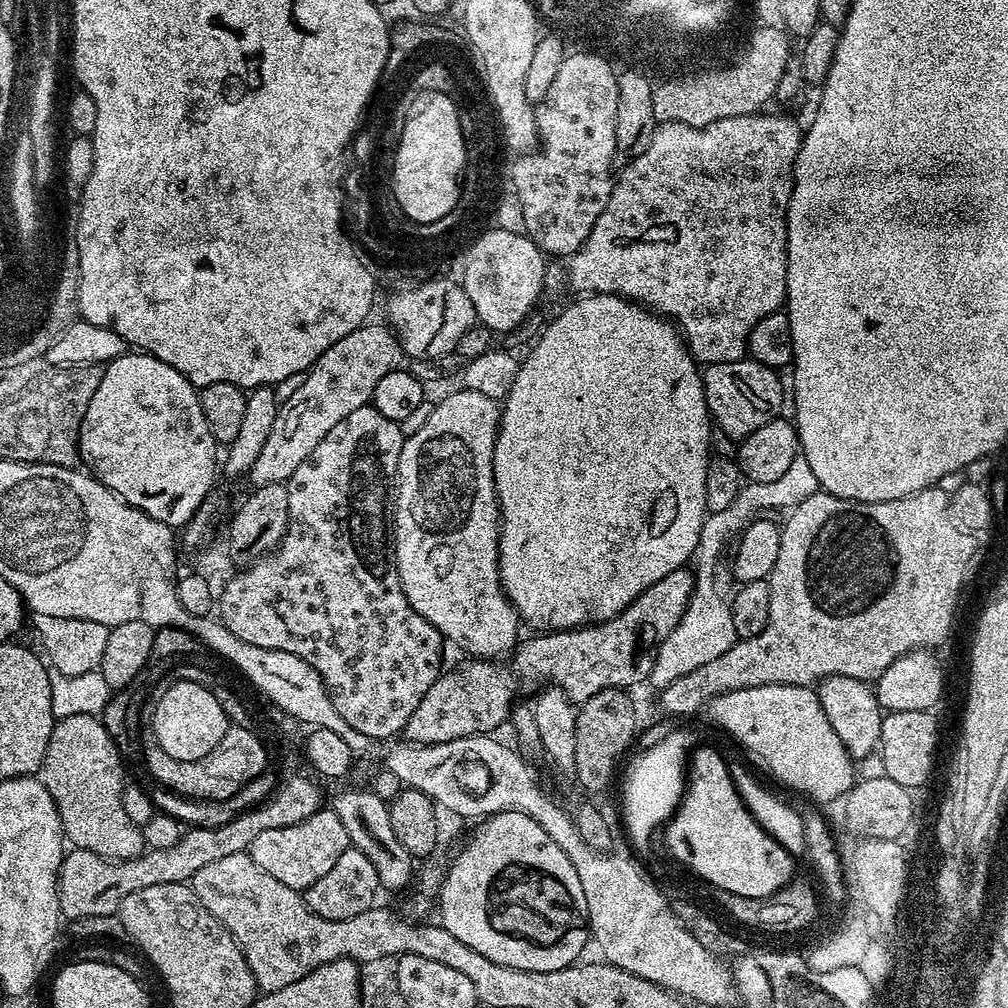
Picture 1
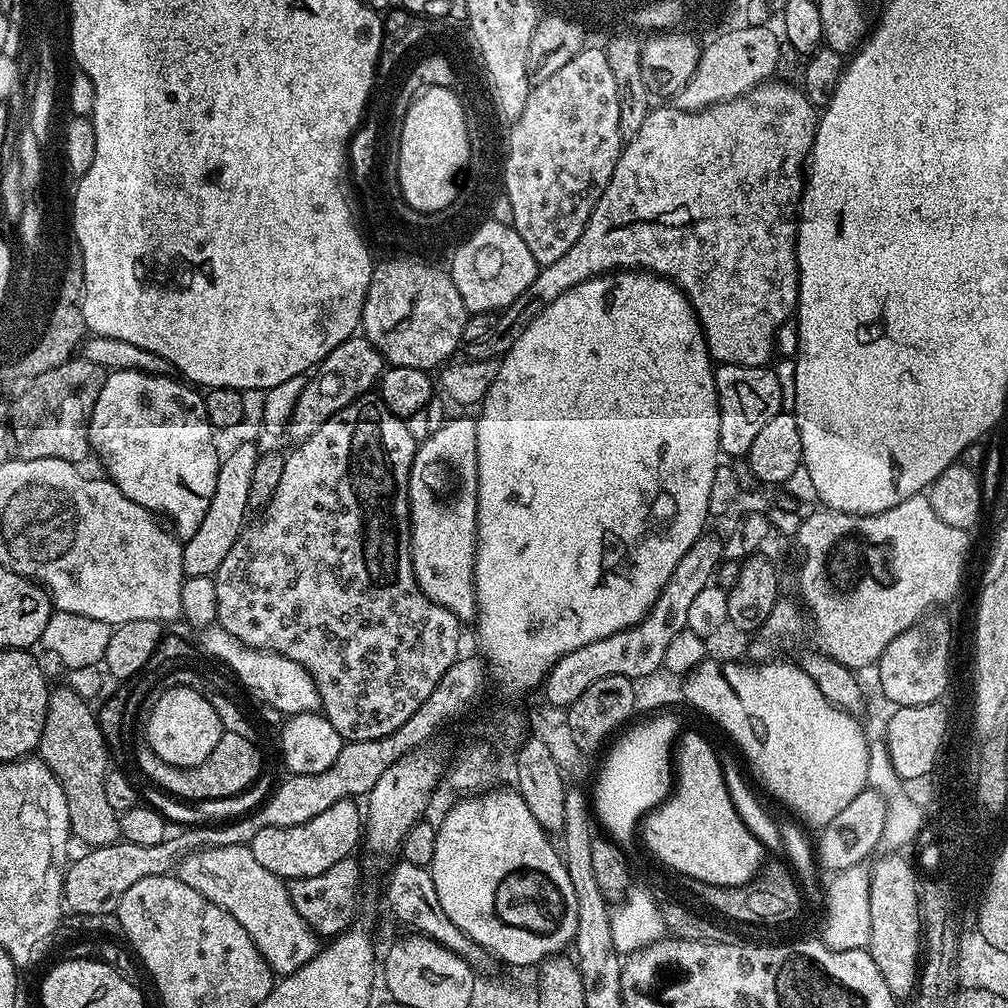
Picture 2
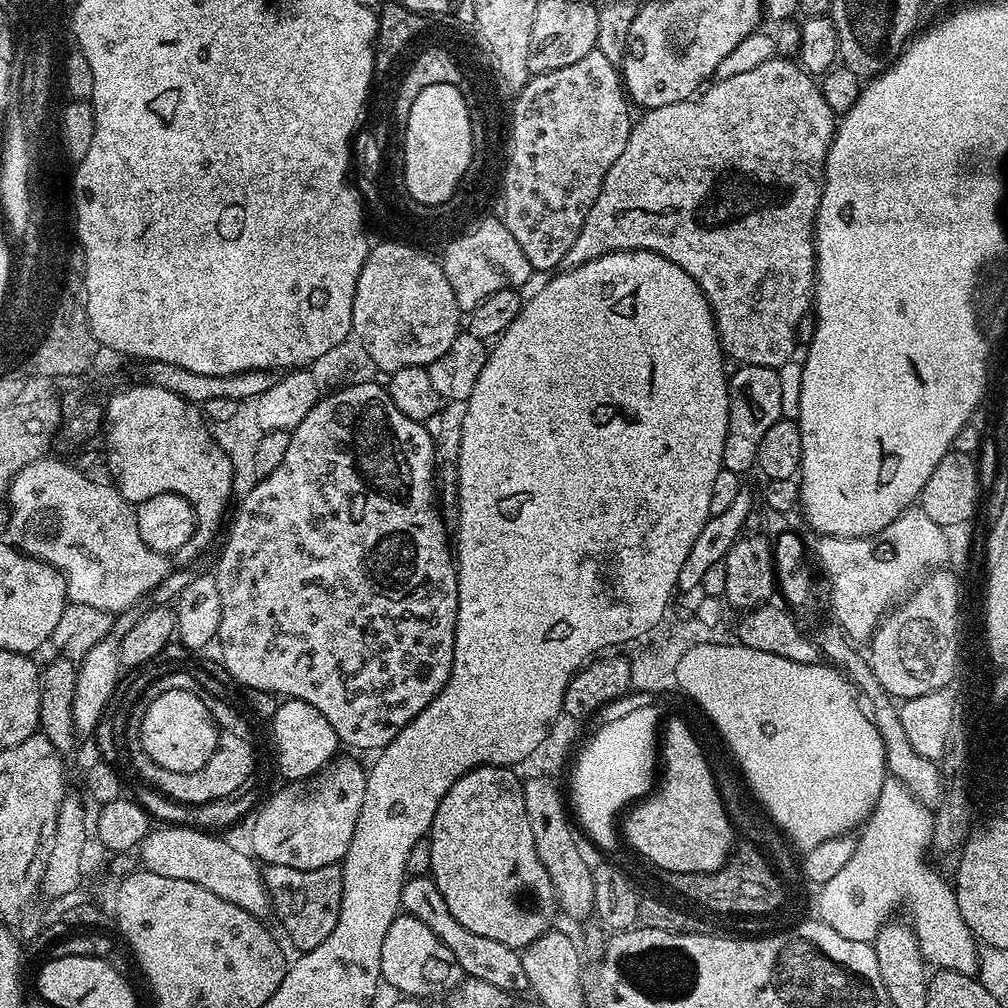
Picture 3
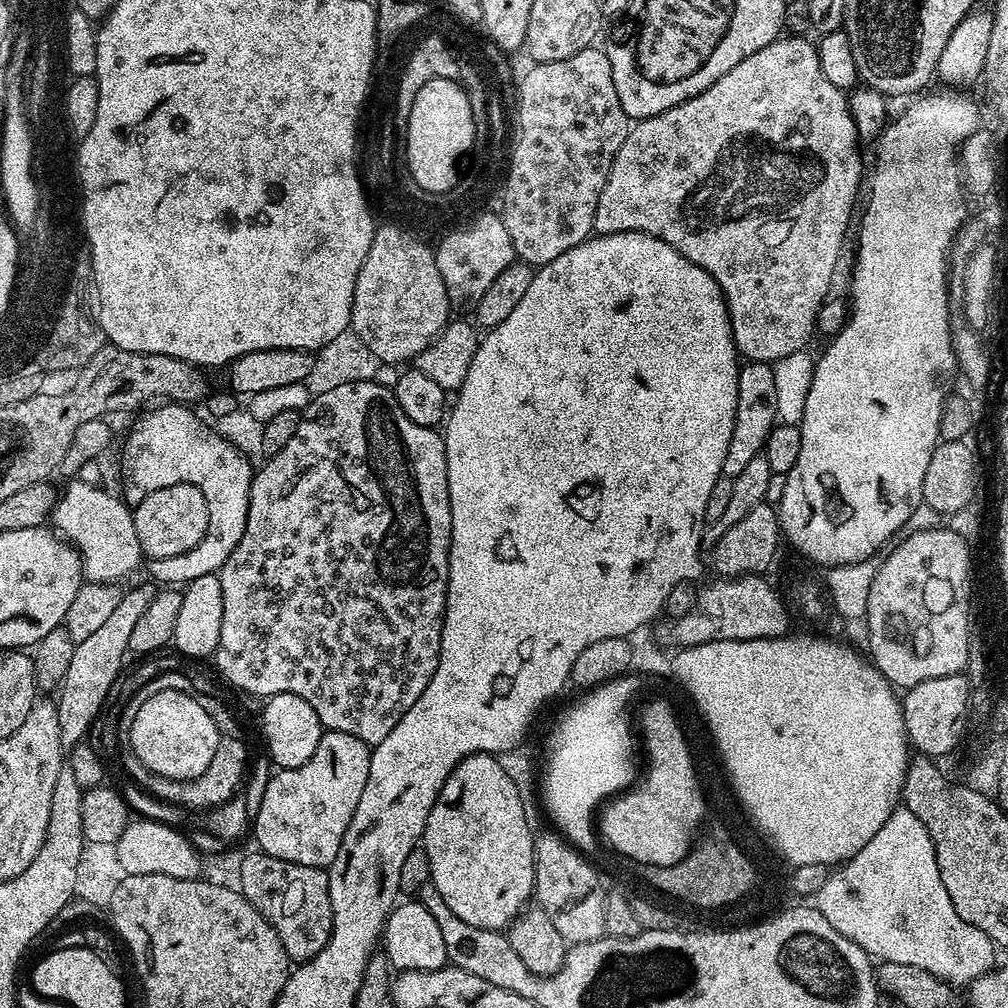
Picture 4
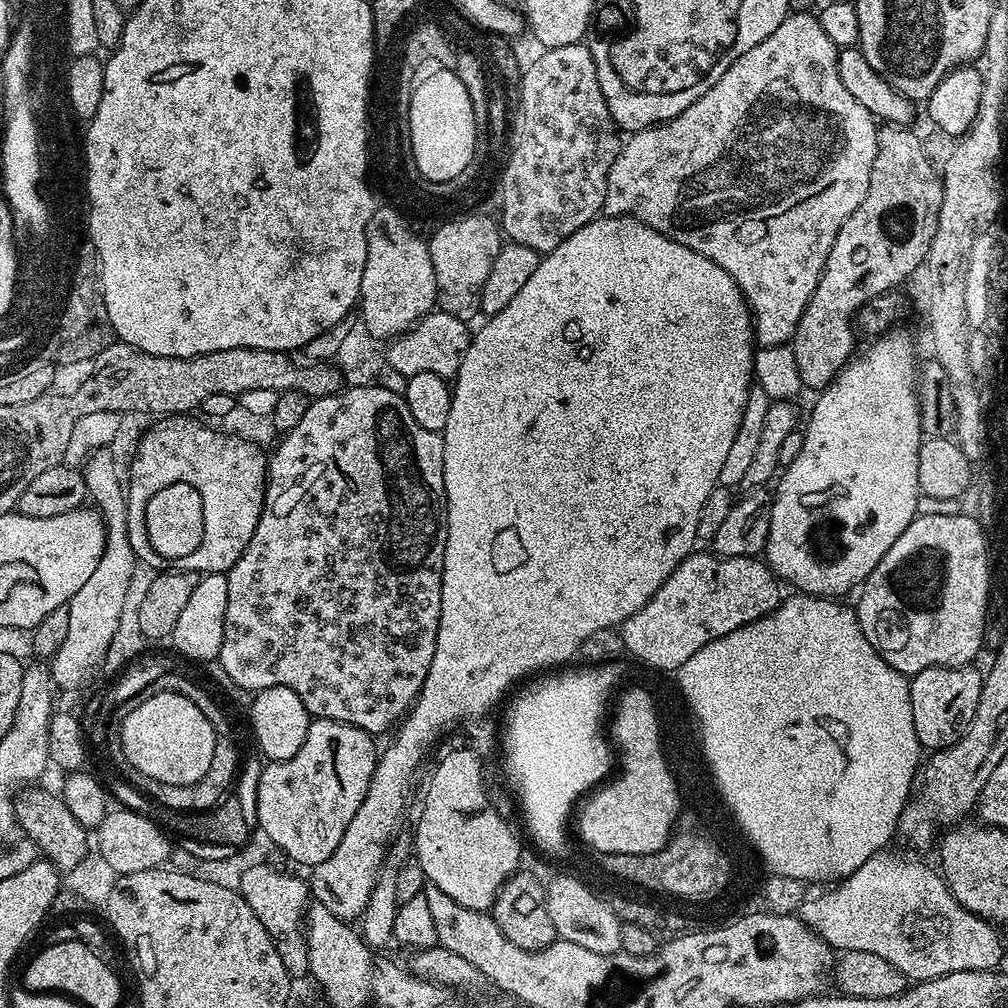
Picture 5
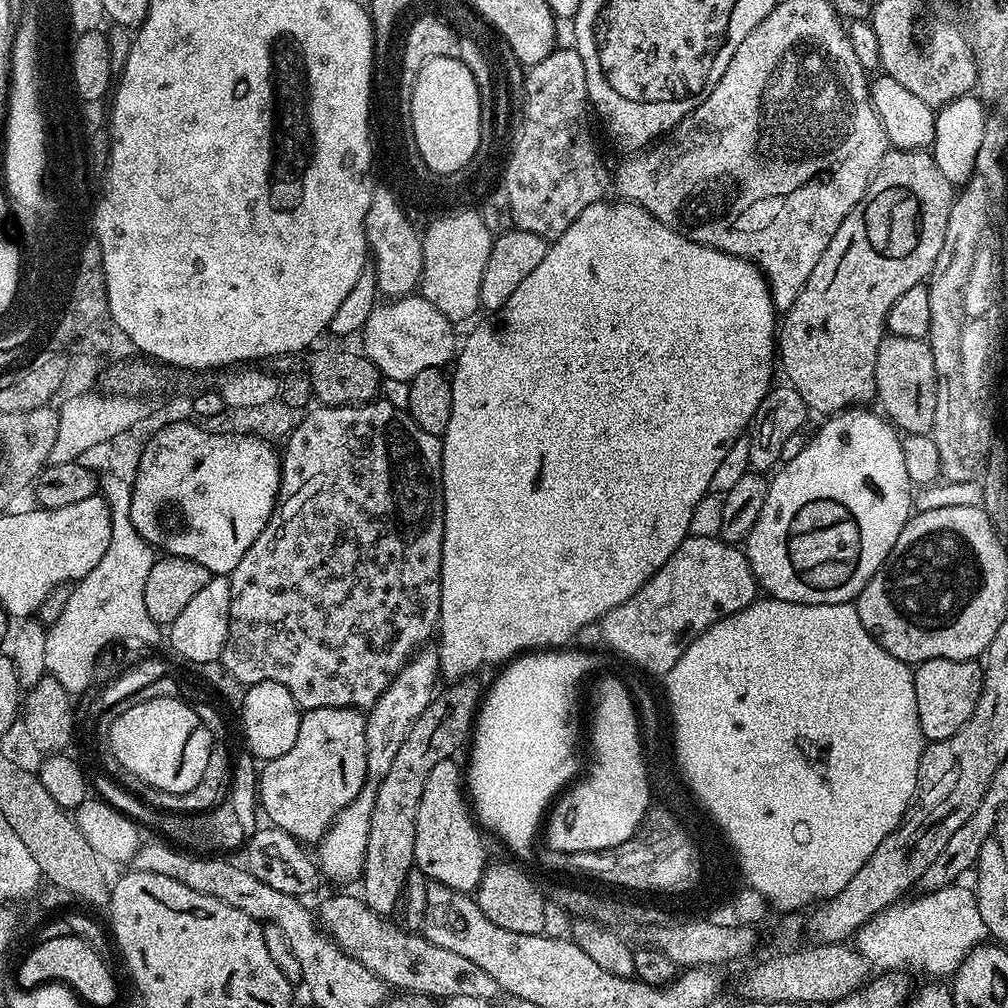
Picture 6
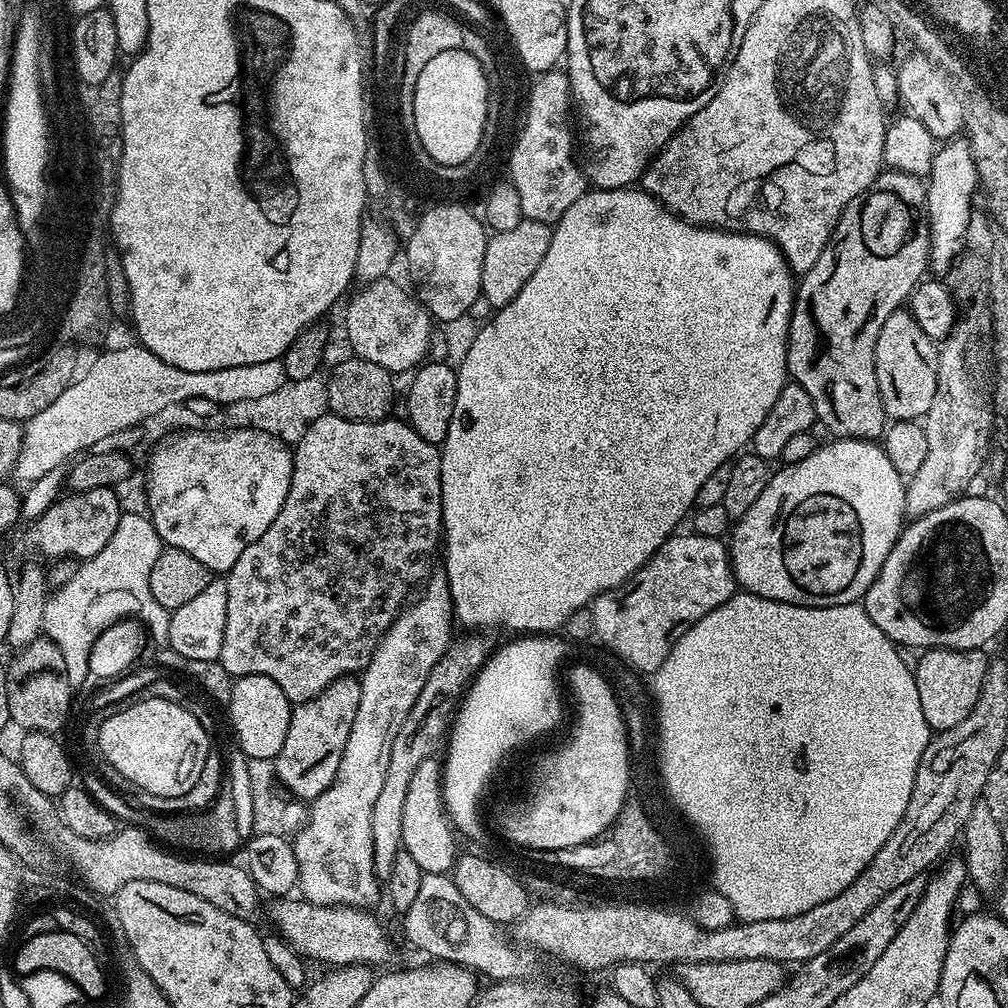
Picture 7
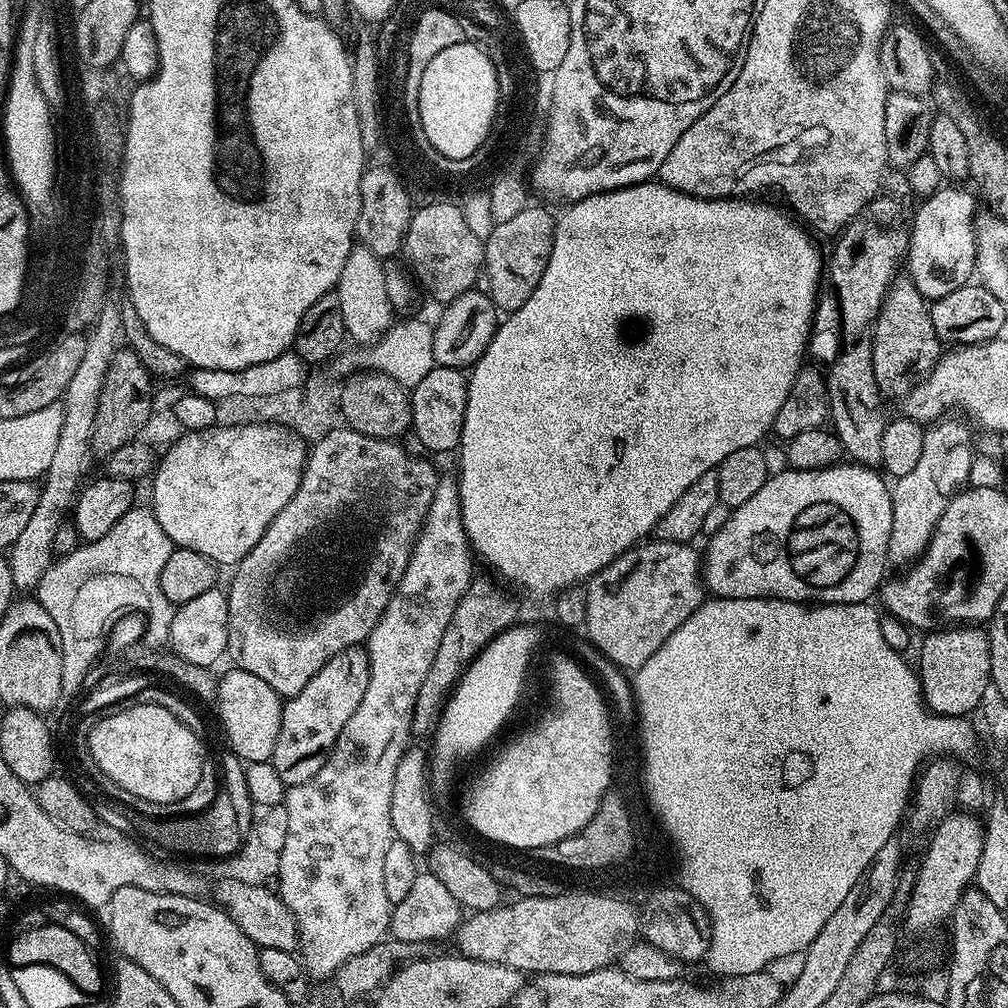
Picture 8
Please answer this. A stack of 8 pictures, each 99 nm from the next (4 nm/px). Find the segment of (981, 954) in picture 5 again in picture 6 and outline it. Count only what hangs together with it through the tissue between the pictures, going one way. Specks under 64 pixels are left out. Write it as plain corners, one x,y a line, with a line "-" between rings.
957,882
933,892
916,894
882,910
856,930
856,951
867,958
869,965
876,967
877,964
880,970
911,970
929,972
932,978
951,977
956,952
960,952
961,957
969,956
989,939
986,922
982,922
982,914
978,914
975,891
962,885

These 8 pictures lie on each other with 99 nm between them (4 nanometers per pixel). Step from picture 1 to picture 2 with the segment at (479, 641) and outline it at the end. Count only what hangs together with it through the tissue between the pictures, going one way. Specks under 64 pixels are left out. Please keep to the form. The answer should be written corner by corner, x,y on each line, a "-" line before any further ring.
471,415
460,416
419,441
408,479
408,524
412,528
412,565
418,586
462,622
476,618
477,522
476,421

